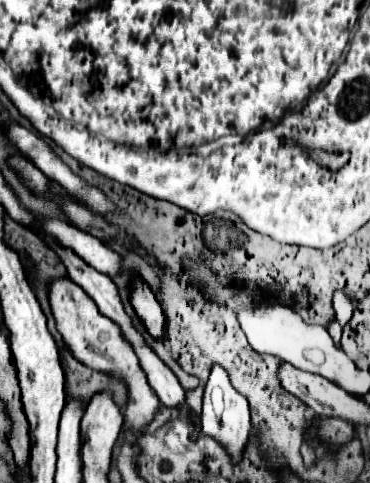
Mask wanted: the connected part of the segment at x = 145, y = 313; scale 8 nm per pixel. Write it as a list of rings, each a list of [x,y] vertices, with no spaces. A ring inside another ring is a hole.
[[[134,280],[132,284],[132,306],[136,314],[142,318],[146,330],[158,340],[164,338],[164,324],[166,324],[164,312],[152,290],[142,280]]]

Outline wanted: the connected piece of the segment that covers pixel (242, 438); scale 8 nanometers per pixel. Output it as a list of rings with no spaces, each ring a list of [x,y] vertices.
[[[220,364],[212,366],[210,378],[208,378],[206,388],[204,388],[204,406],[202,406],[202,414],[200,414],[200,426],[202,426],[202,434],[212,436],[220,444],[224,444],[224,448],[230,452],[232,460],[236,460],[236,462],[240,460],[242,450],[244,450],[244,446],[248,442],[248,436],[252,432],[250,408],[246,404],[246,396],[242,396],[230,384],[230,376]]]

